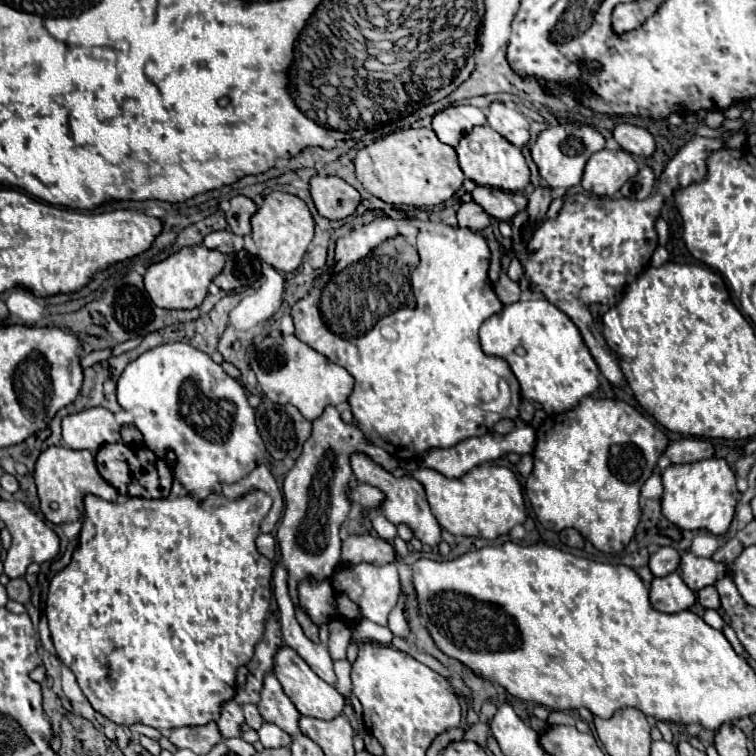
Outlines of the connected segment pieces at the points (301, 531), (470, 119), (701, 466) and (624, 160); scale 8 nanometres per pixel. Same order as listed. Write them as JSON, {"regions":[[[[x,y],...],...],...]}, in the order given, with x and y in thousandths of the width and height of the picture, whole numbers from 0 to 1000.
{"regions":[[[[433,538],[427,549],[414,557],[414,573],[403,583],[401,599],[377,631],[377,681],[369,692],[366,710],[372,747],[380,753],[380,776],[388,798],[393,798],[393,769],[398,769],[398,763],[435,763],[448,747],[448,697],[464,673],[462,639],[467,623],[462,615],[462,604],[467,599],[483,599],[488,604],[496,604],[496,612],[504,615],[509,623],[520,623],[528,618],[525,607],[520,607],[507,594],[488,589],[470,562],[456,560],[446,538]]],[[[626,139],[591,142],[573,155],[573,173],[586,189],[599,194],[631,165],[644,165],[644,157],[642,149]]],[[[930,607],[909,615],[888,615],[877,623],[877,657],[874,673],[877,681],[901,700],[930,700],[943,708],[959,708],[972,668],[978,660],[978,649],[972,644],[972,626],[956,607]]],[[[819,197],[819,200],[790,200],[782,205],[782,210],[774,218],[771,229],[771,250],[782,253],[792,261],[808,261],[813,258],[824,242],[843,229],[843,216],[835,208],[835,202]]]]}

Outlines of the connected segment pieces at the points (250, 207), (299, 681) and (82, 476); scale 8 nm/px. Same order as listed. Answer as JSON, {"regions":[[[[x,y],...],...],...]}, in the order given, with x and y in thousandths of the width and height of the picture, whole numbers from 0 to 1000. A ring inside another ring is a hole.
{"regions":[[[[308,261],[306,263],[306,274],[300,279],[300,295],[303,303],[313,311],[332,311],[332,287],[337,284],[340,274],[329,261]]],[[[372,856],[364,866],[364,890],[366,890],[366,898],[369,903],[374,906],[374,914],[377,919],[388,927],[388,933],[393,935],[393,940],[398,946],[409,946],[409,948],[419,948],[419,951],[443,951],[446,946],[451,946],[451,938],[454,938],[454,919],[435,903],[430,903],[419,890],[411,888],[411,882],[382,856]]],[[[65,591],[54,599],[46,612],[46,639],[54,660],[54,679],[67,692],[97,692],[102,689],[112,671],[110,660],[115,655],[126,655],[139,663],[155,663],[157,652],[149,647],[128,623],[126,607],[118,597],[97,597],[91,591]]]]}

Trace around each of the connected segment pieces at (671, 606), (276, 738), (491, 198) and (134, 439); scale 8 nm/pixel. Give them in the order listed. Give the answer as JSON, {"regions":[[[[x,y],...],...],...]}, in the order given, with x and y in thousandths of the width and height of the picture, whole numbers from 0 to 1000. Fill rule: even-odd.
{"regions":[[[[893,755],[882,763],[869,763],[861,771],[861,800],[874,811],[898,811],[914,806],[919,784],[906,774],[901,761]]],[[[348,956],[348,962],[343,964],[343,980],[348,983],[348,988],[380,988],[385,983],[385,975],[372,962]]],[[[631,247],[623,255],[626,266],[634,269],[649,287],[660,292],[679,290],[687,279],[697,276],[697,261],[692,255],[671,255],[649,247]]],[[[163,565],[160,578],[163,578],[163,586],[176,589],[176,594],[181,594],[181,589],[189,586],[189,578],[187,578],[187,573],[181,573],[179,565]]]]}

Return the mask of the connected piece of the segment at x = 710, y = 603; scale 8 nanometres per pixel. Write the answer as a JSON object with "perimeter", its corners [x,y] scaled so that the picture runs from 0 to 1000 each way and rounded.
{"perimeter":[[[933,776],[922,784],[925,790],[925,798],[933,803],[933,806],[951,806],[954,798],[951,798],[951,784],[946,776]]]}

